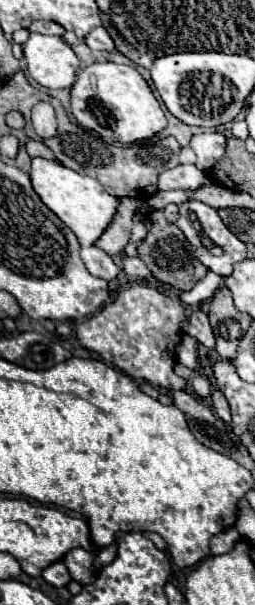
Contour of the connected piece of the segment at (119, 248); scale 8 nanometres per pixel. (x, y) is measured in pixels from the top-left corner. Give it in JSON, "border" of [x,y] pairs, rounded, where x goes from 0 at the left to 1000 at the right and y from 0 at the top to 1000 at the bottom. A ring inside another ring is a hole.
{"border":[[[506,326],[475,329],[475,342],[459,345],[451,362],[396,388],[396,395],[373,402],[420,421],[435,425],[482,421],[498,402],[514,398],[514,372],[522,372],[522,359],[545,352],[545,336],[553,336],[545,329],[506,329]]]}

